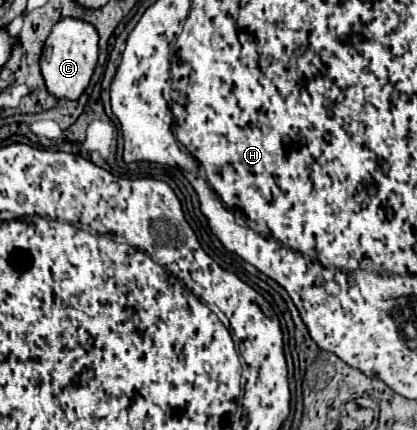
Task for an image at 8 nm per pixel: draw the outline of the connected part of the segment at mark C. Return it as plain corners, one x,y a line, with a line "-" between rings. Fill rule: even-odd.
63,18
53,26
53,30
45,42
43,56
41,56
41,72
43,72
47,90
55,98
77,100
83,94
83,90
89,86
91,74
97,64
97,56
99,56
97,42
99,42
97,28
85,20

